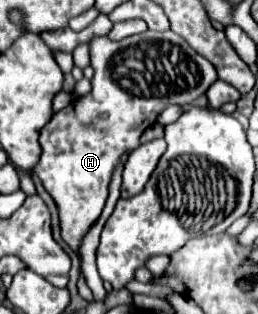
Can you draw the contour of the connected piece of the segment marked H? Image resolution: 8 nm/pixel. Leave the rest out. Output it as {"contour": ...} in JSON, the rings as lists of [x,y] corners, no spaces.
{"contour":[[[159,32],[159,36],[141,36],[141,52],[133,52],[133,40],[125,38],[119,42],[109,40],[107,36],[91,40],[91,66],[95,70],[91,78],[91,92],[75,98],[67,108],[53,114],[53,118],[41,130],[41,158],[35,164],[33,172],[41,178],[45,190],[53,196],[59,218],[61,218],[61,236],[77,252],[77,246],[99,218],[115,168],[121,162],[125,152],[131,152],[141,146],[139,138],[145,128],[153,126],[157,116],[171,104],[187,106],[195,102],[207,88],[217,80],[217,72],[209,60],[199,56],[181,36],[175,32]]]}

